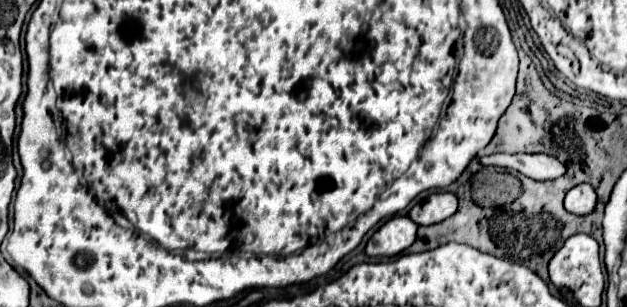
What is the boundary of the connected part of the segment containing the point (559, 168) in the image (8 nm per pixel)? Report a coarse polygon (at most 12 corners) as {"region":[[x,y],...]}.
{"region":[[494,153],[482,165],[512,167],[518,173],[550,181],[566,167],[542,153]]}

